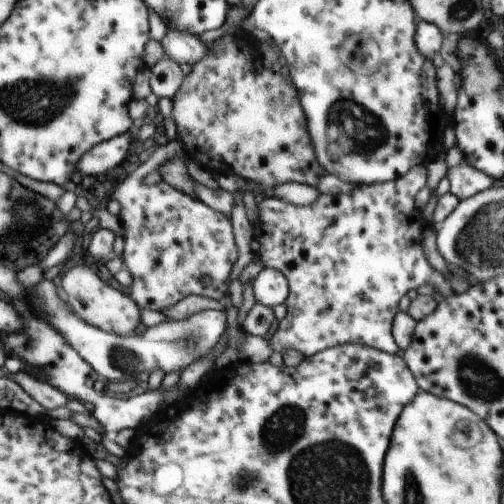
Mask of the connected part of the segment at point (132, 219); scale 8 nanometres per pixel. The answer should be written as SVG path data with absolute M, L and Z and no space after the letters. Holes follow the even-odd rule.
M176 139L157 146L132 167L129 175L124 175L117 180L118 184L114 186L114 193L110 196L111 199L120 202L120 221L124 229L123 263L133 279L128 294L140 309L163 312L189 294L208 296L218 301L229 294L230 273L238 258L238 247L228 214L206 206L200 199L194 200L189 194L172 188L164 181L154 185L144 182L149 172L156 172L164 162L170 162L176 156L184 155L184 152L182 143ZM205 277L211 278L208 286L202 284L202 279Z

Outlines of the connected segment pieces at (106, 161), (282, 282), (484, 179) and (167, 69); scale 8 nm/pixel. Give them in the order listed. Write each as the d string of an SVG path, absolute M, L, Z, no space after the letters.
M129 132L92 146L77 165L76 176L103 176L110 169L123 165L132 151Z
M264 267L252 281L256 303L272 308L276 304L284 306L289 295L287 278L279 270Z
M464 161L456 168L449 168L447 176L450 180L449 191L458 200L472 198L472 196L476 196L496 184L496 181L492 180L490 176L486 176L481 170L468 166Z
M164 57L158 64L151 67L150 86L152 92L160 98L173 98L178 92L185 75L176 64L168 57Z

